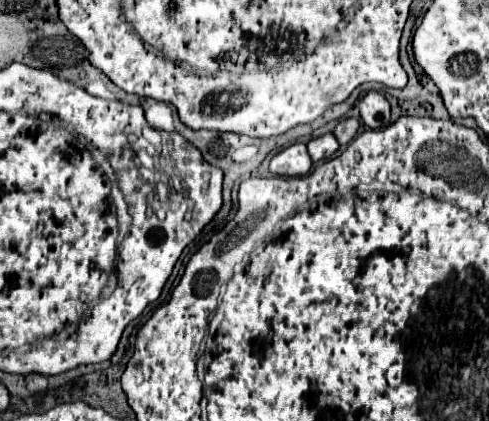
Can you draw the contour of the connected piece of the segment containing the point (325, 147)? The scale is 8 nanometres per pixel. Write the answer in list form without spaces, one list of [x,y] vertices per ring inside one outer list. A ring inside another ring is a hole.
[[[334,133],[320,135],[308,143],[308,153],[310,153],[314,163],[322,161],[322,159],[330,159],[338,149],[340,149],[340,145],[338,145]]]

